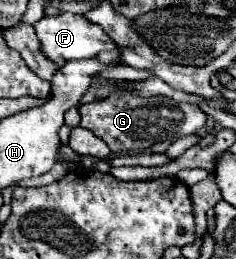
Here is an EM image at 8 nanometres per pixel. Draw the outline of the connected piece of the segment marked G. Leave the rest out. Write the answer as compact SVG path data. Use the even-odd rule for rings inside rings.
M113 94L105 102L91 102L81 106L81 128L91 130L97 138L101 138L113 154L147 154L155 142L171 140L175 142L181 136L195 134L205 126L205 112L193 104L173 102L169 98L135 98L133 94ZM139 102L139 104L137 104Z

